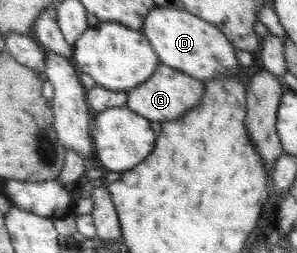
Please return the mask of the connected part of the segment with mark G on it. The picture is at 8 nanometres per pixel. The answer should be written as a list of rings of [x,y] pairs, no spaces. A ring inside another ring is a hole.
[[[160,63],[153,75],[143,84],[129,89],[126,106],[150,121],[171,121],[179,119],[190,109],[197,107],[204,96],[204,82],[179,71],[169,65]]]

